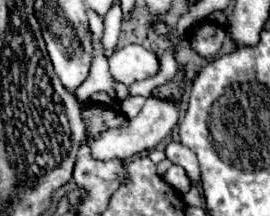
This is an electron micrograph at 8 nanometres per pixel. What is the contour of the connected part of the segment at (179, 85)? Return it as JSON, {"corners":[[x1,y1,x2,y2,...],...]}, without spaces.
{"corners":[[181,68,177,70,177,74,169,82,157,86,151,92,151,96,161,98,161,100,169,100,169,102,175,102,175,104,181,104,183,94,185,94,185,70,181,70]]}

